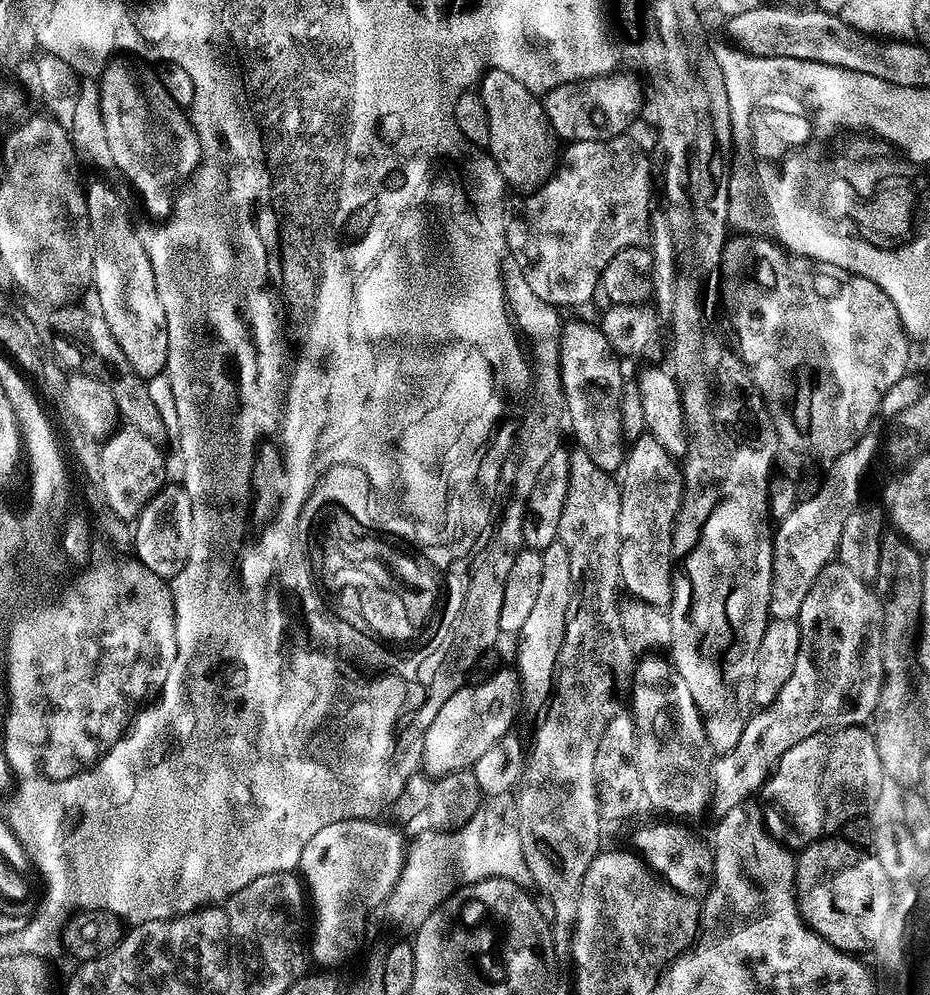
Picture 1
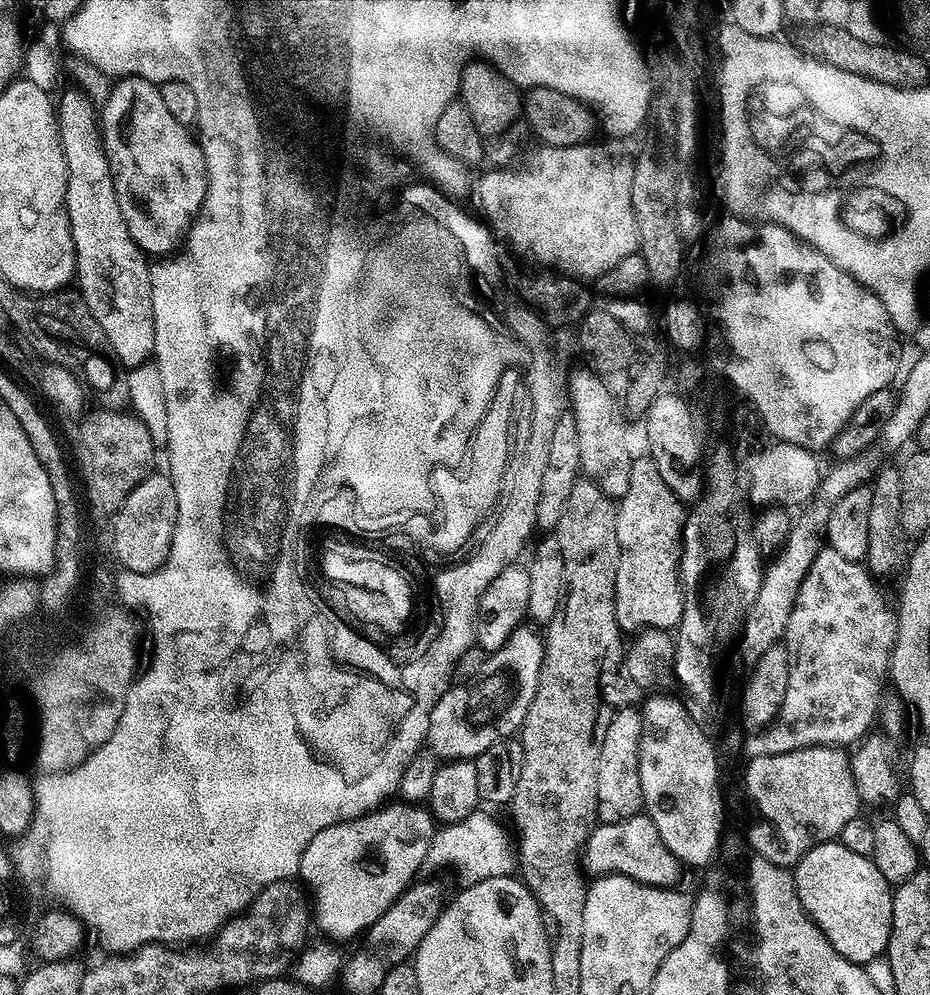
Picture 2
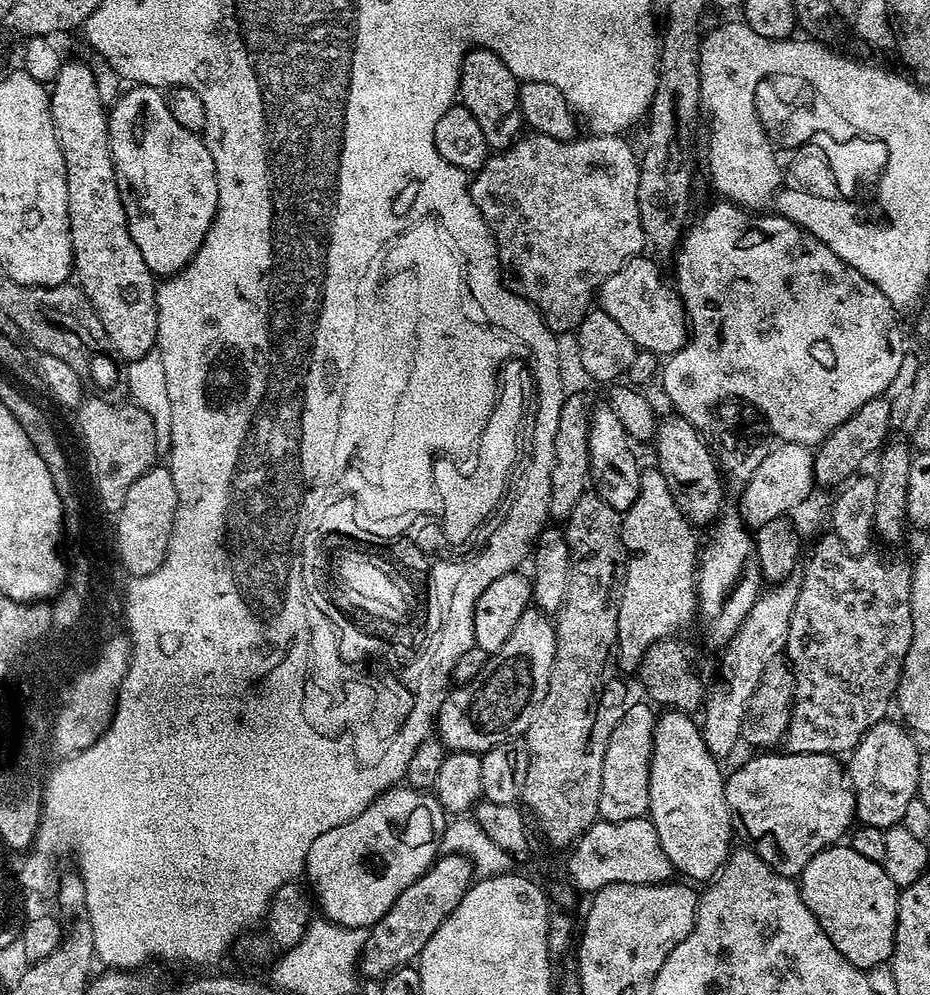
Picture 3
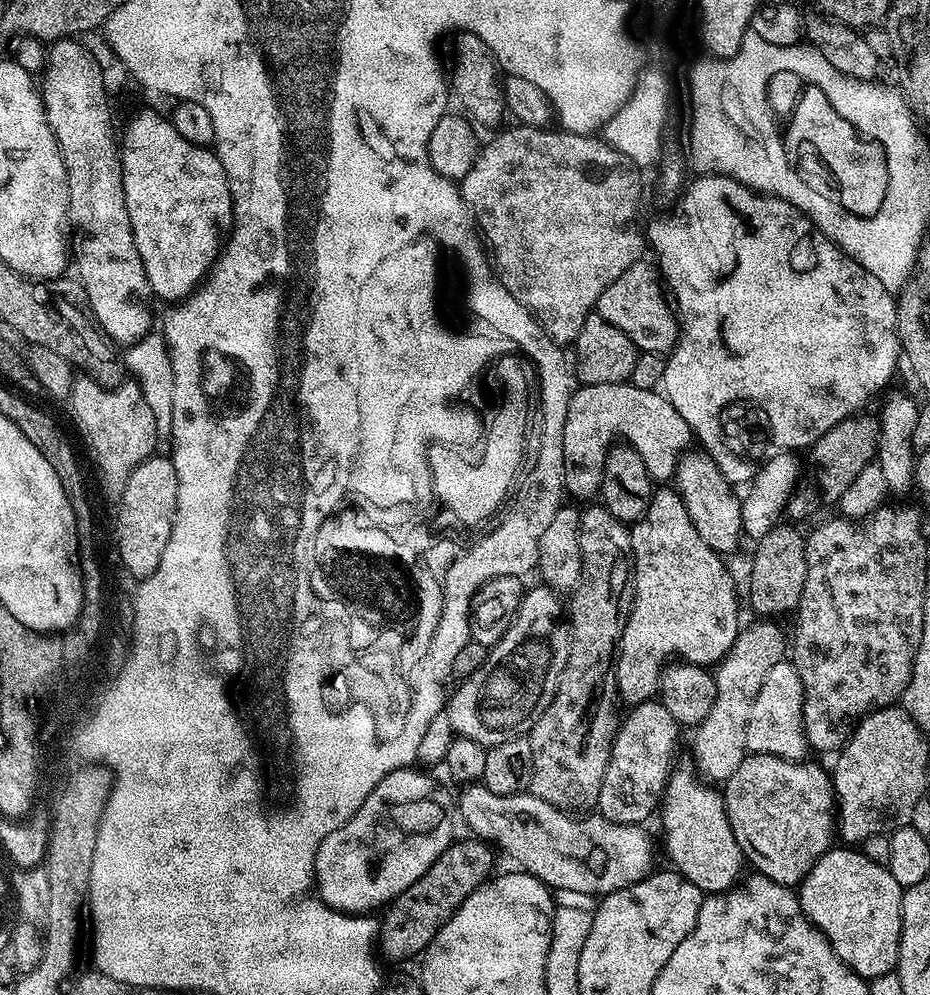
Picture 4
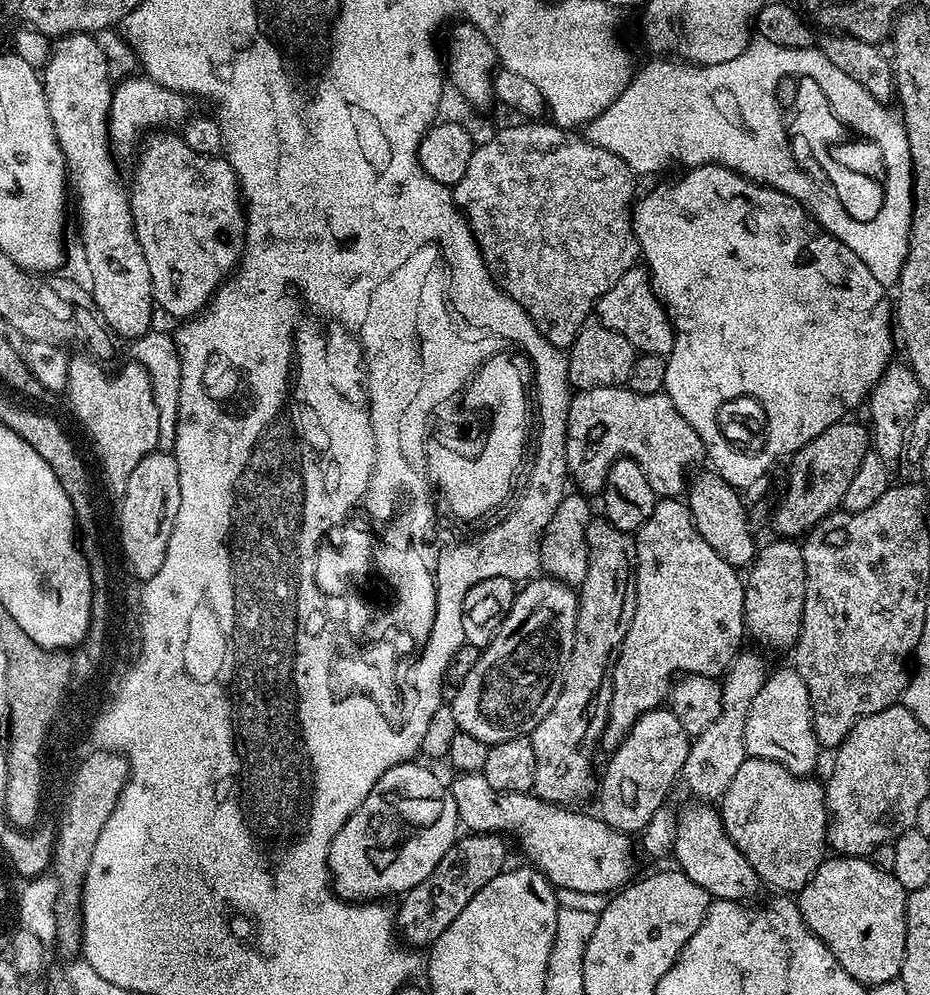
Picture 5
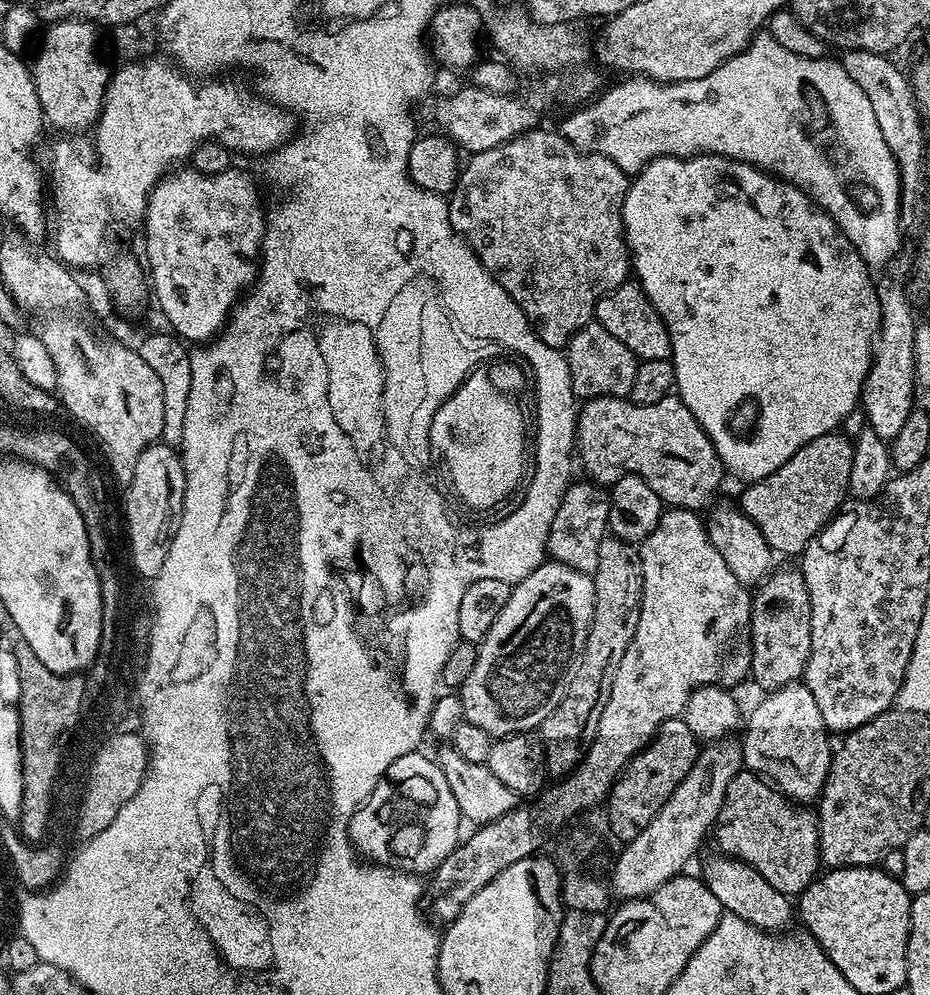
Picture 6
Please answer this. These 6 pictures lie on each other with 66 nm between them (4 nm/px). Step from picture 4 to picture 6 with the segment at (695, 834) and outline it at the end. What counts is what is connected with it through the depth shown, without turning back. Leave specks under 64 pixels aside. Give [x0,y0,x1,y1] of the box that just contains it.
[702,854,794,933]

